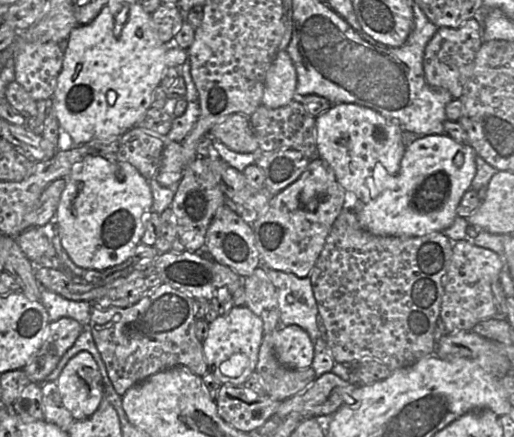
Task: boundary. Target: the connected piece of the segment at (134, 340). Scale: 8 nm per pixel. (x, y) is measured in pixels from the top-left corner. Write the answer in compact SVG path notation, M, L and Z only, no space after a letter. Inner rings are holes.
M162 283L154 289L148 289L137 303L125 308L102 308L91 304L88 328L91 330L95 345L118 395L123 396L136 383L143 381L154 373L174 366L186 366L198 376L203 376L208 372L202 342L195 334L197 321L195 303L196 299L192 296Z

